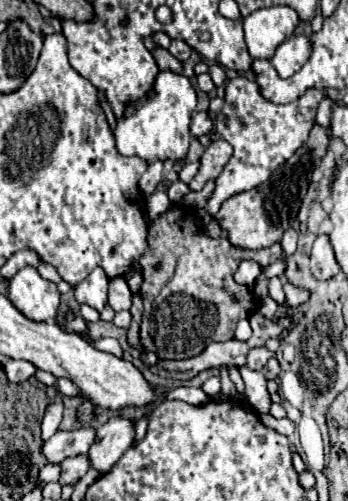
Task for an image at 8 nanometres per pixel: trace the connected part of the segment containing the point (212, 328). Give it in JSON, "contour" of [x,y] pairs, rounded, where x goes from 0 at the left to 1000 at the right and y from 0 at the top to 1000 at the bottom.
{"contour":[[[500,409],[477,429],[454,433],[431,449],[425,497],[402,513],[414,553],[402,573],[414,601],[402,649],[408,685],[443,685],[437,701],[460,717],[540,717],[580,705],[609,681],[667,677],[678,641],[713,637],[736,613],[724,577],[707,569],[678,569],[672,541],[701,517],[741,521],[753,533],[764,533],[805,513],[810,493],[799,485],[747,501],[707,501],[678,497],[649,473],[592,473],[563,449],[557,425]]]}

